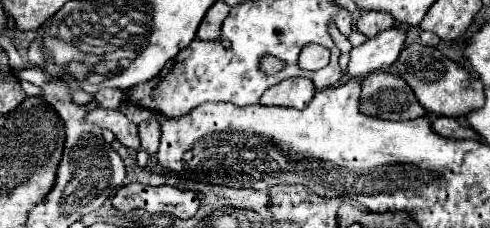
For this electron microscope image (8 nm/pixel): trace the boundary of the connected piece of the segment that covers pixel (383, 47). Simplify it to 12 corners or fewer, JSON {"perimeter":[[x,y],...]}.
{"perimeter":[[385,30],[351,50],[347,76],[365,78],[397,62],[405,30]]}

